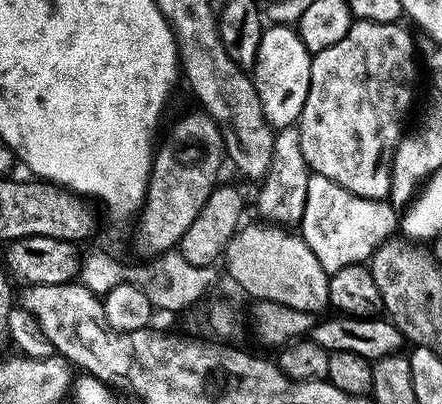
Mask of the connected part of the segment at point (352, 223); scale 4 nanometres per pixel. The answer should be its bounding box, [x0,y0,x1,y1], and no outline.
[299,175,399,274]

